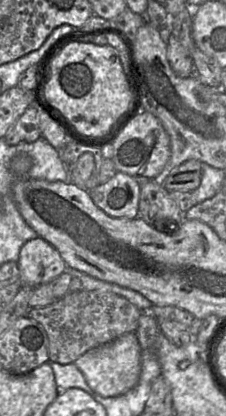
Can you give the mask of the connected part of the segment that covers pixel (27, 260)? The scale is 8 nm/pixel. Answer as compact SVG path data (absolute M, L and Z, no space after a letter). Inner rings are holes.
M38 236L22 246L18 267L23 285L36 287L49 284L67 265L58 250Z

